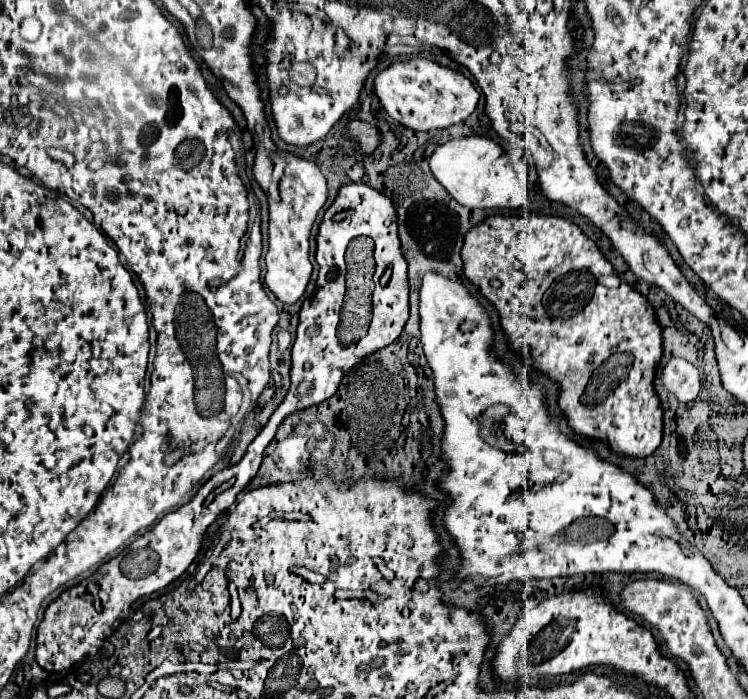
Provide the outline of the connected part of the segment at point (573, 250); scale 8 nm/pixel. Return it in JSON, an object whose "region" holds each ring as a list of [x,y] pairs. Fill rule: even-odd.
{"region":[[[532,214],[530,218],[522,218],[522,216],[488,216],[486,220],[482,220],[480,224],[476,224],[476,228],[472,228],[472,232],[468,232],[468,236],[464,236],[464,246],[462,246],[462,260],[464,260],[464,274],[466,278],[480,288],[480,292],[496,306],[498,314],[500,314],[500,322],[502,328],[510,340],[510,346],[514,350],[520,350],[522,346],[528,346],[532,352],[532,360],[534,366],[550,376],[552,380],[558,380],[562,386],[562,394],[560,394],[560,408],[566,412],[568,416],[568,424],[572,430],[576,430],[578,434],[584,434],[588,438],[596,438],[596,440],[604,440],[610,444],[610,448],[614,452],[622,452],[626,456],[650,456],[662,442],[662,406],[660,406],[660,398],[654,390],[654,372],[660,364],[662,358],[662,328],[656,320],[654,308],[652,304],[646,300],[646,296],[642,296],[640,292],[636,292],[632,286],[628,286],[626,282],[622,282],[618,288],[606,288],[598,282],[598,276],[602,274],[610,274],[614,272],[612,264],[602,256],[602,252],[598,250],[598,246],[586,236],[582,234],[582,230],[572,224],[570,220],[558,218],[558,216],[546,216],[546,214]]]}

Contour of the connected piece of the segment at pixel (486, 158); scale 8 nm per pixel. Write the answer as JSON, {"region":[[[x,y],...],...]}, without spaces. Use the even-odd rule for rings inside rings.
{"region":[[[462,136],[440,144],[430,156],[430,168],[436,180],[462,204],[468,208],[510,208],[516,210],[528,204],[528,194],[524,192],[514,168],[510,166],[508,154],[486,136]]]}

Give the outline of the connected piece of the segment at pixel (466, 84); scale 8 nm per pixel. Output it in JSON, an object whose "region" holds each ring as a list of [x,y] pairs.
{"region":[[[428,58],[394,62],[376,76],[374,88],[388,116],[410,130],[436,130],[464,122],[474,112],[480,98],[466,76]]]}

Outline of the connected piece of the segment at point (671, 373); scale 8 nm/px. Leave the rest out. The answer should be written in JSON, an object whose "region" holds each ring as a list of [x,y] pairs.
{"region":[[[672,358],[664,366],[662,382],[680,402],[692,402],[700,390],[698,370],[692,368],[692,364],[682,358]]]}

